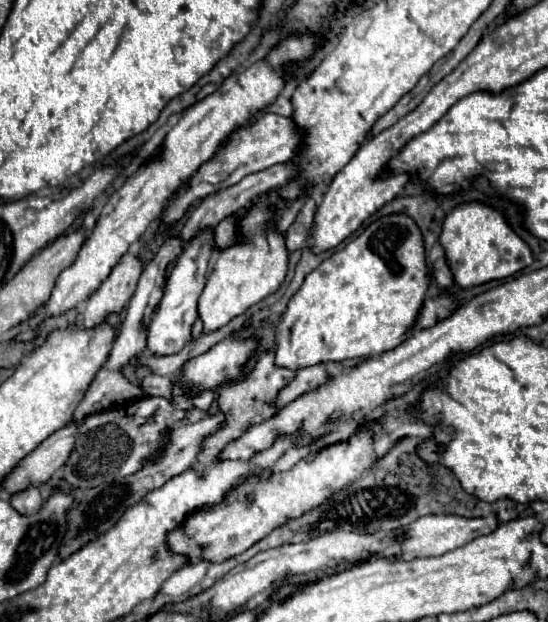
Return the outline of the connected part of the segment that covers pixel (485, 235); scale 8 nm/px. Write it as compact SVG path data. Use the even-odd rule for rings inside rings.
M482 201L456 205L444 221L440 243L446 249L446 259L452 267L454 281L460 287L504 279L532 265L532 249L528 247L528 243L518 233L514 233L500 209L490 207Z

